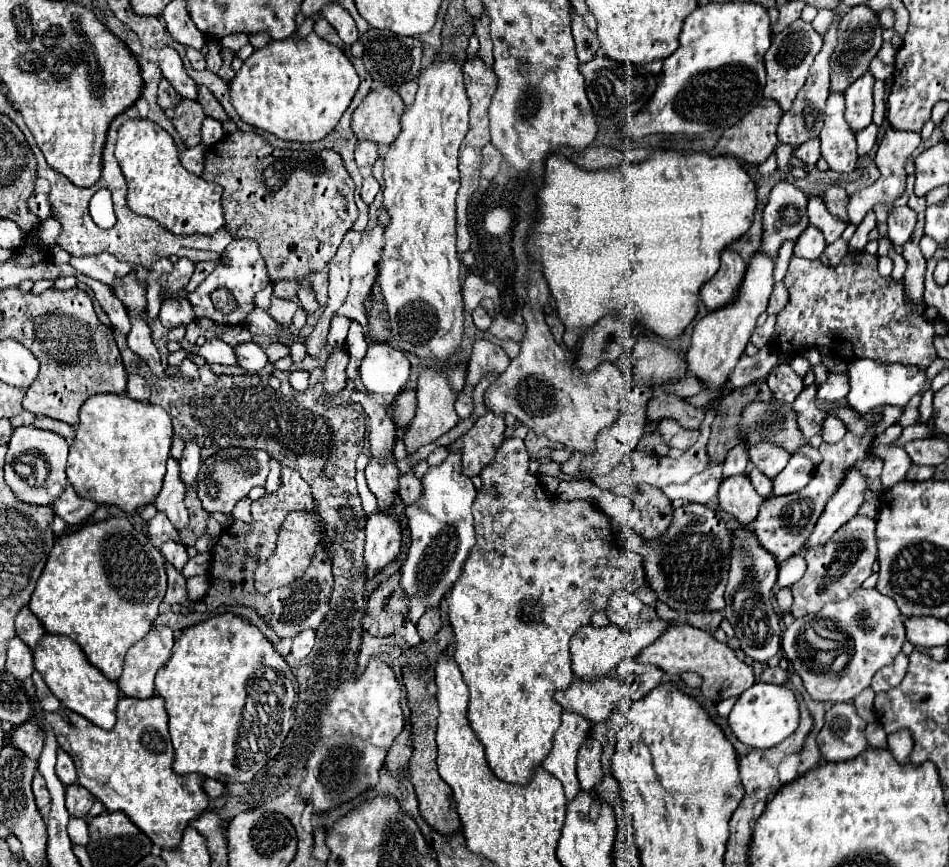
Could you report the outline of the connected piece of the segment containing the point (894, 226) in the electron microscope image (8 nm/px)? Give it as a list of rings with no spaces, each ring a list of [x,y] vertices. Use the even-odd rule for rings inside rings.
[[[907,205],[903,207],[893,207],[889,211],[889,239],[895,247],[901,247],[911,239],[911,233],[915,229],[915,211],[909,209]]]

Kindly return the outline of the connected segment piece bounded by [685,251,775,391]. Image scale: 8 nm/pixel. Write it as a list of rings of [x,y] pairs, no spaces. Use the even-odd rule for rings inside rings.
[[[755,253],[753,261],[747,267],[743,285],[741,285],[741,295],[737,299],[737,303],[731,303],[729,307],[723,307],[719,311],[707,313],[693,329],[693,341],[691,341],[691,349],[687,351],[687,369],[693,377],[697,377],[703,387],[707,391],[717,391],[721,389],[727,379],[729,373],[733,371],[733,367],[737,365],[739,357],[743,355],[749,337],[755,329],[755,321],[757,317],[765,311],[769,295],[773,291],[773,269],[775,263],[771,257],[767,257],[765,253]]]

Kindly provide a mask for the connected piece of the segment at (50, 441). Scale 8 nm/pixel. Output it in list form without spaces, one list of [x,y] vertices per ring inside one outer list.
[[[17,427],[9,439],[9,449],[5,457],[5,481],[17,499],[29,505],[51,505],[61,491],[67,487],[65,465],[69,455],[67,441],[51,431],[37,427]]]

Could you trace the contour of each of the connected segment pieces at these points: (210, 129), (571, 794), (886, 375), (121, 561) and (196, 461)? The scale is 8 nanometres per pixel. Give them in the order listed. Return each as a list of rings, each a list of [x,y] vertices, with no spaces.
[[[207,117],[207,119],[203,121],[203,127],[201,127],[201,143],[203,143],[205,147],[211,147],[211,145],[215,145],[217,141],[221,141],[223,135],[225,135],[225,131],[223,131],[223,127],[221,127],[221,123],[219,123],[217,119]]]
[[[563,713],[561,727],[555,733],[553,751],[543,761],[543,769],[563,783],[567,803],[571,803],[581,791],[579,779],[575,775],[575,759],[581,743],[589,737],[589,729],[591,723],[587,719],[581,719],[581,715]]]
[[[853,359],[849,363],[849,381],[851,391],[847,393],[847,403],[859,415],[869,413],[879,405],[897,405],[905,407],[913,395],[925,389],[925,371],[917,371],[917,367],[901,365],[901,363],[881,363],[875,359]]]
[[[111,517],[99,523],[91,521],[77,531],[57,539],[37,581],[35,593],[29,601],[29,609],[43,623],[45,631],[71,637],[83,649],[91,665],[95,665],[107,679],[117,681],[123,671],[127,649],[151,631],[157,609],[165,597],[165,589],[165,559],[159,549],[155,549],[145,535],[137,533],[125,517]]]
[[[189,441],[185,445],[185,451],[183,451],[183,457],[179,461],[181,465],[181,481],[185,483],[185,487],[197,487],[197,471],[201,467],[201,457],[199,457],[199,447],[195,441]]]

